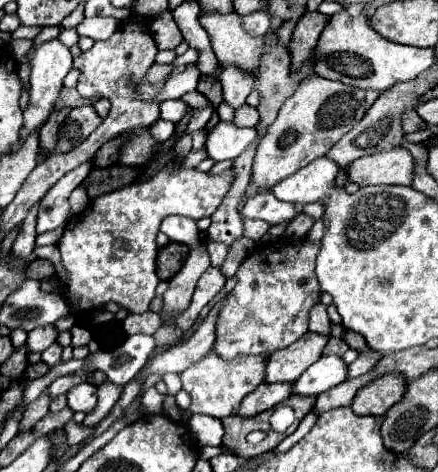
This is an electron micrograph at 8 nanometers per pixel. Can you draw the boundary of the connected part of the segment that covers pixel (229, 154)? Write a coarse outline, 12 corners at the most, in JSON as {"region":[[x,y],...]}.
{"region":[[219,122],[205,148],[213,160],[237,158],[255,128]]}

